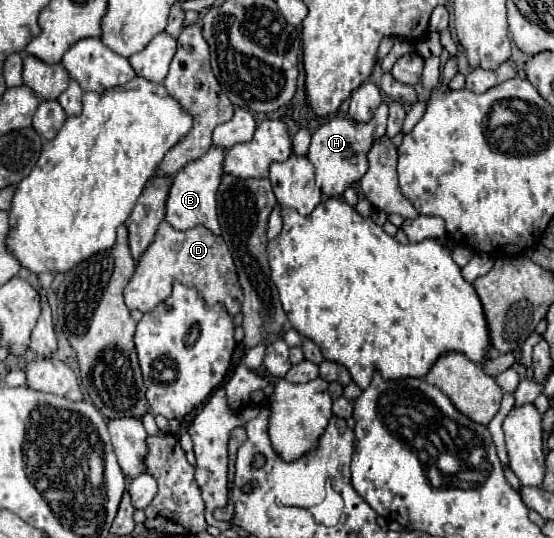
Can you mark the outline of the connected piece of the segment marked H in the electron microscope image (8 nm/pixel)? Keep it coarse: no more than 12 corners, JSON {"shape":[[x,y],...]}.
{"shape":[[388,104],[366,124],[334,118],[312,134],[318,186],[340,196],[368,170]]}

